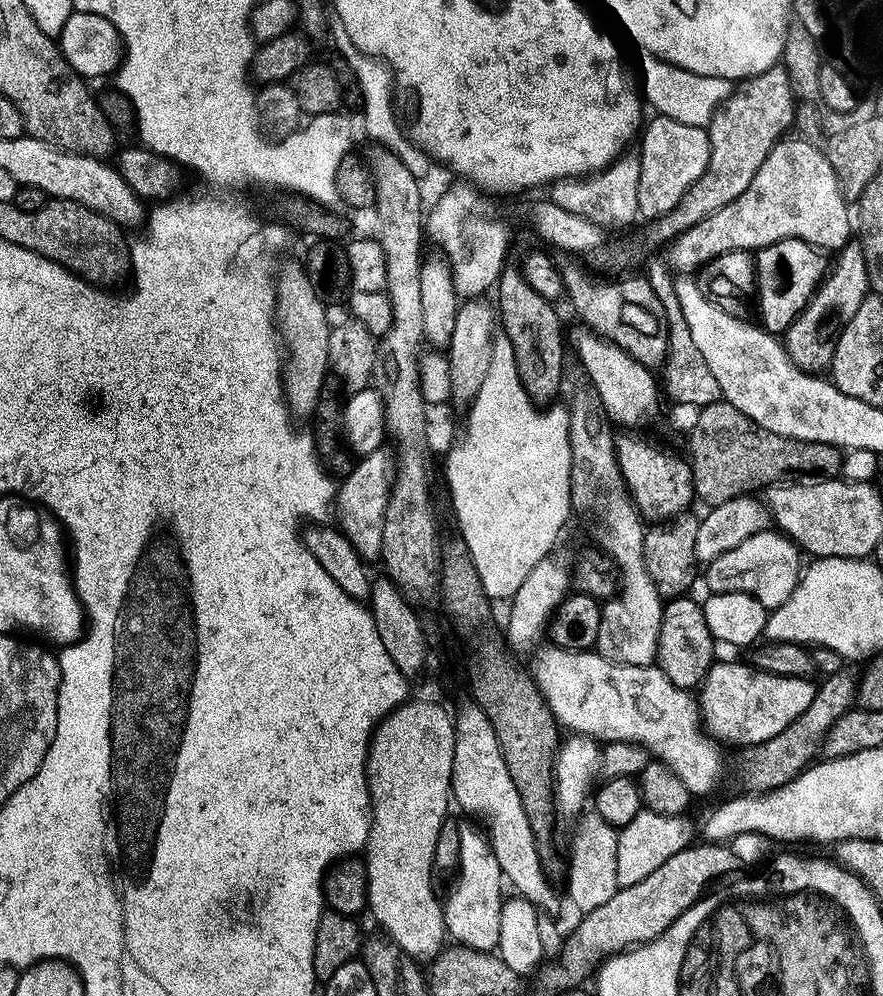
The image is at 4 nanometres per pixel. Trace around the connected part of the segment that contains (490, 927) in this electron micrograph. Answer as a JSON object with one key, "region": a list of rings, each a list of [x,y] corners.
{"region":[[[461,827],[461,854],[456,885],[448,900],[443,901],[444,926],[447,935],[455,943],[465,944],[467,948],[492,952],[498,942],[498,922],[502,914],[505,897],[500,896],[502,875],[489,837],[476,828]]]}

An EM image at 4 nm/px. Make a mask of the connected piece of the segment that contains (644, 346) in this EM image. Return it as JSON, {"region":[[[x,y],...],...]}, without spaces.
{"region":[[[561,263],[559,270],[564,280],[566,300],[572,303],[573,310],[584,319],[581,320],[583,327],[626,350],[626,354],[630,354],[638,362],[649,366],[665,363],[668,355],[668,326],[659,311],[656,313],[648,309],[659,309],[661,303],[647,275],[620,274],[612,278],[612,281],[592,280],[593,273],[583,263]]]}

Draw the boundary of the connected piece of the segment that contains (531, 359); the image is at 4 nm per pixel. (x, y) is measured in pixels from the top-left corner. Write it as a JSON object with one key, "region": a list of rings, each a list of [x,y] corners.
{"region":[[[512,262],[504,265],[498,283],[498,291],[495,307],[498,309],[498,324],[508,337],[506,343],[514,346],[514,362],[517,363],[518,378],[526,390],[526,394],[537,406],[548,406],[560,392],[560,383],[564,380],[564,344],[566,348],[566,338],[562,336],[560,330],[560,316],[555,312],[553,301],[547,300],[533,286],[527,282],[521,269]]]}

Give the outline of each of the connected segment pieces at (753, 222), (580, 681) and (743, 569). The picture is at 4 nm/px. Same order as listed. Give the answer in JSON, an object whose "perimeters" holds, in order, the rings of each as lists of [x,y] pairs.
{"perimeters":[[[[785,138],[778,141],[766,154],[766,162],[758,166],[758,174],[750,181],[750,186],[734,198],[722,210],[710,214],[710,218],[702,218],[698,226],[689,226],[687,232],[672,240],[668,249],[668,260],[673,264],[677,273],[695,273],[704,264],[730,251],[759,250],[770,246],[774,242],[782,242],[786,238],[804,240],[807,244],[814,244],[817,248],[827,249],[827,244],[833,244],[833,249],[839,250],[849,243],[854,232],[854,220],[848,217],[849,201],[845,200],[838,178],[834,174],[834,166],[807,138],[791,140]]],[[[547,647],[537,654],[530,676],[561,729],[569,728],[569,733],[590,736],[597,742],[620,741],[642,745],[653,757],[676,771],[693,797],[704,796],[715,786],[724,760],[716,749],[719,748],[717,741],[702,727],[700,710],[691,691],[674,686],[674,682],[670,682],[670,678],[652,664],[630,666],[608,660],[595,650],[571,652],[565,648]]],[[[765,530],[744,539],[733,550],[724,551],[718,558],[707,563],[706,584],[709,593],[748,593],[767,610],[786,602],[802,575],[802,557],[799,547],[783,533]]]]}

